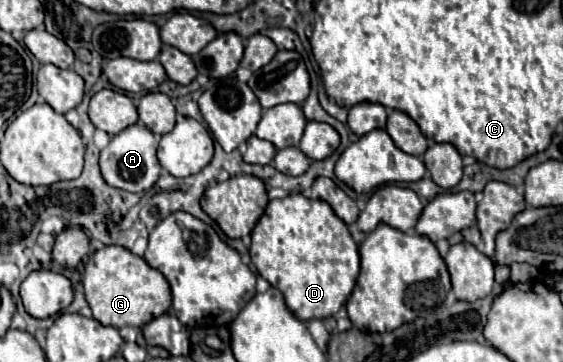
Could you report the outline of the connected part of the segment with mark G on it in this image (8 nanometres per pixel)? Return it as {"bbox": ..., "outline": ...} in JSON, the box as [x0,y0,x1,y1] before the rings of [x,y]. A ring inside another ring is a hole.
{"bbox":[83,245,171,327],"outline":[[[107,245],[95,251],[85,263],[83,287],[93,317],[111,327],[143,327],[171,307],[171,289],[161,271],[149,267],[143,257],[133,255],[119,245]]]}

